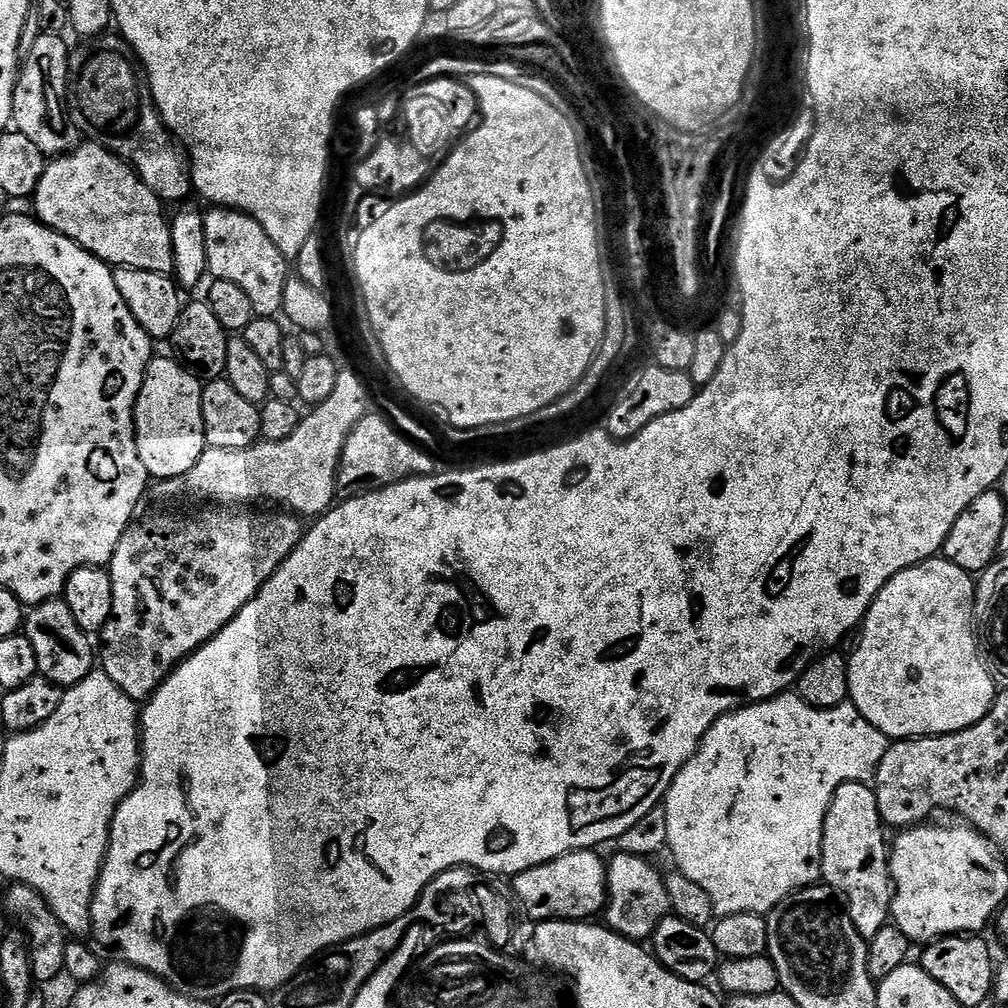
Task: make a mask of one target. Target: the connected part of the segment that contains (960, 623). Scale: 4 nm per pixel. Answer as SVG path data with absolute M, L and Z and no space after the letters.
M933 558L924 560L920 564L915 564L912 568L902 570L882 586L882 590L874 598L874 602L868 607L868 615L862 621L858 637L860 641L856 644L852 656L848 660L848 694L851 702L886 737L893 741L914 740L917 736L941 736L950 734L958 730L966 730L974 726L974 722L981 720L992 708L998 695L998 684L994 679L982 649L978 643L978 637L974 631L974 613L976 611L976 580L973 573L962 570L954 566L954 562L943 558Z

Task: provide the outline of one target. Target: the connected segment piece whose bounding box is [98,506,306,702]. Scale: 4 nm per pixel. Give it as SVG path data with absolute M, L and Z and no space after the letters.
M204 506L197 512L152 512L149 516L141 515L138 522L128 525L128 529L122 534L118 546L112 555L110 571L112 574L112 585L114 586L114 606L112 616L106 622L102 639L104 639L104 649L99 649L98 660L102 663L102 670L109 676L120 689L137 702L147 701L158 690L158 686L169 674L176 669L176 665L182 663L186 657L198 651L208 640L213 640L220 631L235 618L250 602L260 593L260 588L268 579L279 570L282 562L299 546L306 531L301 517L287 510L268 510L272 512L251 512L253 509L248 506Z

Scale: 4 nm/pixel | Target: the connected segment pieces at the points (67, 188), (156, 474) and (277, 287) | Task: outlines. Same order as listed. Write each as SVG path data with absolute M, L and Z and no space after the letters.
M80 142L70 152L55 157L45 167L36 187L34 212L41 224L61 232L78 246L82 246L99 260L116 268L150 270L163 276L169 275L174 266L172 225L164 217L165 205L142 182L140 175L124 160L95 142Z
M157 355L148 364L144 381L140 387L140 396L136 399L136 449L142 466L146 466L153 481L179 481L202 458L206 447L206 434L202 422L202 381L193 372L188 371L179 360Z
M216 206L205 211L204 229L209 273L215 279L239 286L250 297L257 316L279 317L284 307L286 282L290 279L290 260L284 249L276 245L256 219L235 208Z

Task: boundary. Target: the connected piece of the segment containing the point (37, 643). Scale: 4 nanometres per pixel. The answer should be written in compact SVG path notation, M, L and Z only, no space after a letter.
M63 599L31 605L24 618L22 635L34 646L37 673L60 685L61 689L73 688L94 670L94 648L92 652L89 633L74 622L74 614L70 614L70 606L66 606Z

